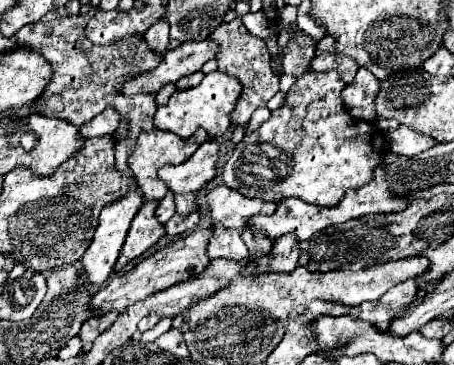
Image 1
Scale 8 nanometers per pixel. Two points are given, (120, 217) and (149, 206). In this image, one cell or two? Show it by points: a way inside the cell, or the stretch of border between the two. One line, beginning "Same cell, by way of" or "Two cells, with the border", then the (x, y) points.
Two cells, with the border (114, 273), (115, 263), (119, 258), (132, 220), (140, 211), (144, 199)

